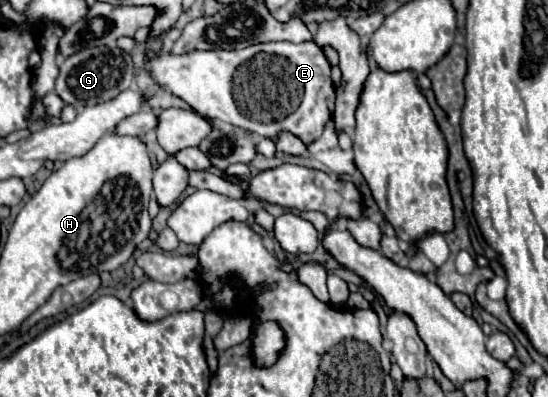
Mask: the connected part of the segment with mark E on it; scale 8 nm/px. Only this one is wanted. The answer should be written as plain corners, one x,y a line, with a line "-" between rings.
264,42
242,50
206,50
188,54
164,54
148,60
148,70
160,86
166,86
188,102
198,114
206,118
216,118
226,124
250,130
258,136
278,140
280,132
290,132
298,136
304,144
312,144
320,138
326,124
334,116
334,82
330,78
330,64
316,42

